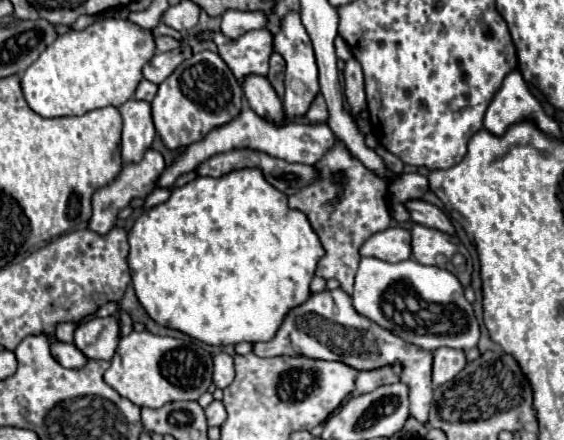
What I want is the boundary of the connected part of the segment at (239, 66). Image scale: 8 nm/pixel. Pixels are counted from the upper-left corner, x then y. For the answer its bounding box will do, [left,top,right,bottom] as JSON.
[199,29,271,81]

